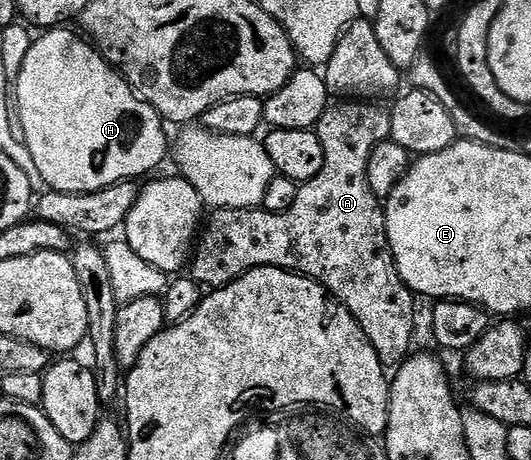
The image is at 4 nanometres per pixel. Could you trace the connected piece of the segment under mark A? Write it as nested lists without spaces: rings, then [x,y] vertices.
[[[347,99],[335,104],[328,107],[325,115],[321,115],[317,126],[321,147],[325,151],[325,167],[321,167],[313,179],[298,186],[293,205],[283,213],[271,213],[262,207],[214,210],[206,218],[201,236],[194,246],[189,275],[200,287],[211,291],[222,289],[251,269],[261,267],[290,269],[302,277],[311,277],[325,286],[328,293],[350,311],[353,319],[357,319],[361,331],[365,331],[369,343],[373,343],[384,366],[398,367],[407,360],[413,349],[411,340],[415,337],[417,297],[397,271],[395,256],[391,254],[387,238],[385,205],[377,195],[373,195],[373,187],[369,187],[369,159],[373,150],[390,138],[391,115],[386,108],[379,106],[382,104],[368,103],[363,99]]]

